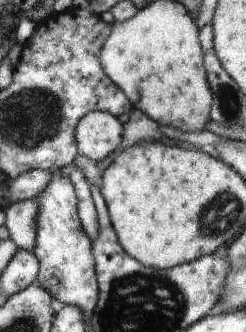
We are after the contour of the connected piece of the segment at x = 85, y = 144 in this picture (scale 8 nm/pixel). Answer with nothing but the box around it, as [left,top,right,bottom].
[76,111,123,161]

